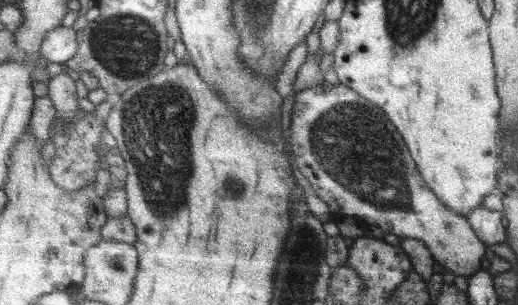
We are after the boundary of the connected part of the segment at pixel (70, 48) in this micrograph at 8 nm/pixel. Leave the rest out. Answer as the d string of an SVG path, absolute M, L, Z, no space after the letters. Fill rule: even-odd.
M61 26L50 30L43 40L43 54L48 62L68 64L81 49L79 30Z

